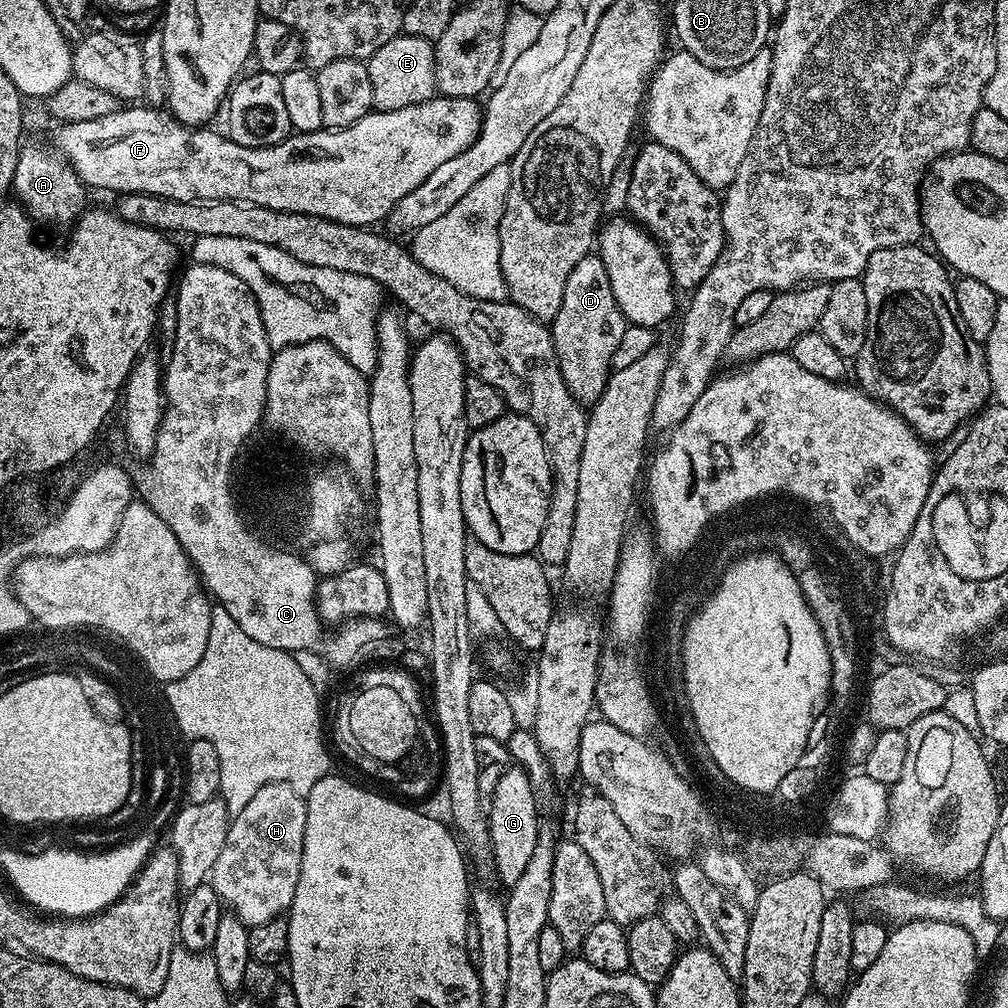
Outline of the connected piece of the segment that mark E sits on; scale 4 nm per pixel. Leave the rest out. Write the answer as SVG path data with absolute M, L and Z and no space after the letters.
M403 34L395 36L390 38L390 42L386 42L386 46L378 46L378 50L374 50L374 54L368 57L366 63L370 70L370 86L374 89L372 106L377 112L402 110L402 106L421 104L437 95L436 50L431 40L418 38L417 36L405 36Z

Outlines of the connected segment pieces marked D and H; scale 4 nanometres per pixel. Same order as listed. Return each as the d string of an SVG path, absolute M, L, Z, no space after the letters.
M599 254L584 256L582 262L578 262L578 266L570 270L570 278L566 278L566 291L562 294L562 306L550 321L552 341L562 378L570 394L574 394L574 398L581 404L595 404L608 385L609 375L614 368L614 352L618 349L625 327L626 321L614 298L610 274L606 274L602 258Z
M274 782L262 786L246 807L231 817L226 834L226 846L222 846L222 854L218 854L218 862L214 862L210 883L220 895L221 901L230 907L231 915L236 916L249 928L262 926L262 922L270 922L283 917L294 902L294 890L298 890L298 874L302 874L302 846L306 838L306 800L296 793L294 786Z

